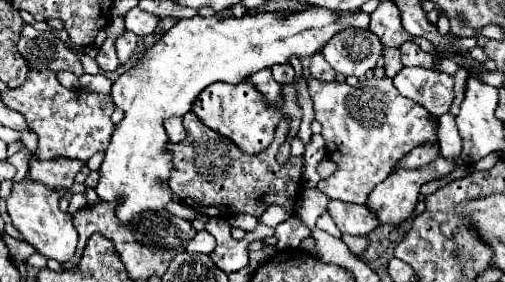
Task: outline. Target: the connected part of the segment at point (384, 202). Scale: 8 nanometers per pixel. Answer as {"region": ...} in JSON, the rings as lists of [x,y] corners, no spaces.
{"region":[[[438,155],[432,163],[428,163],[426,167],[418,167],[418,169],[394,169],[386,181],[382,181],[380,185],[376,185],[376,189],[370,193],[370,199],[368,199],[368,207],[378,215],[380,223],[382,225],[400,225],[404,223],[406,219],[412,217],[414,209],[416,209],[416,203],[418,203],[418,195],[420,195],[420,187],[424,183],[430,183],[430,181],[440,181],[442,177],[450,175],[456,167],[456,161],[454,159],[446,159],[442,155]]]}

